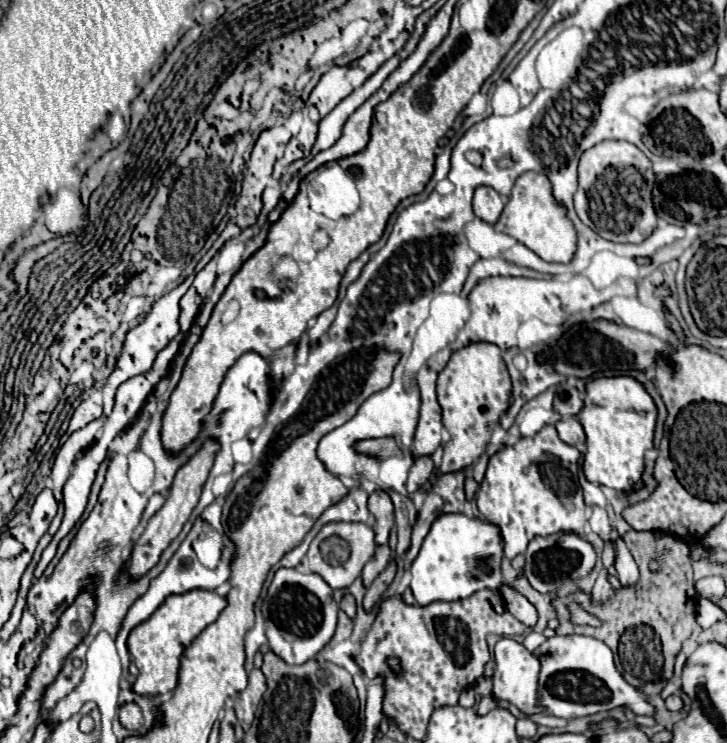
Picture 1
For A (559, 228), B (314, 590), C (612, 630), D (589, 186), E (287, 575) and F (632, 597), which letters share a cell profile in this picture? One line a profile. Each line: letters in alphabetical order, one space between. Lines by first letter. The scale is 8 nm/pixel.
A
B E
C F
D

